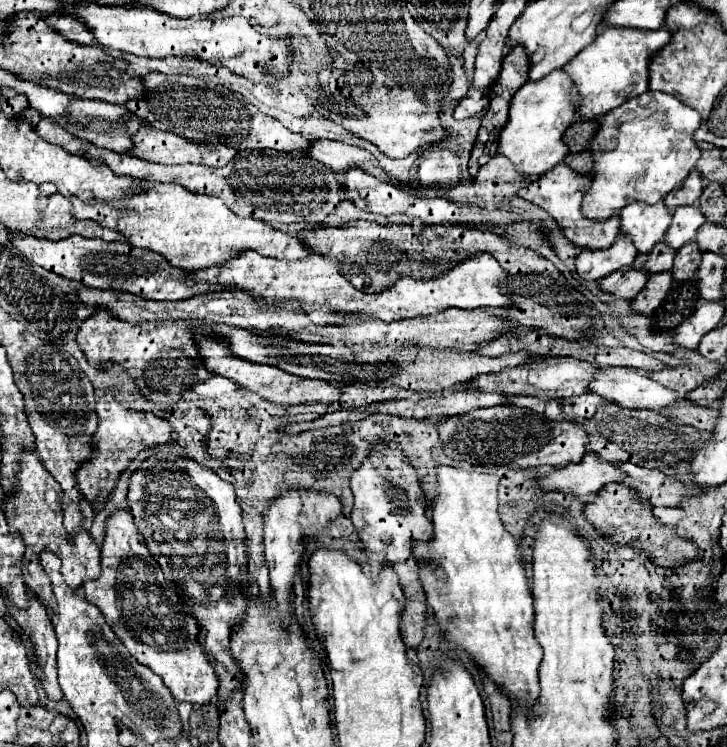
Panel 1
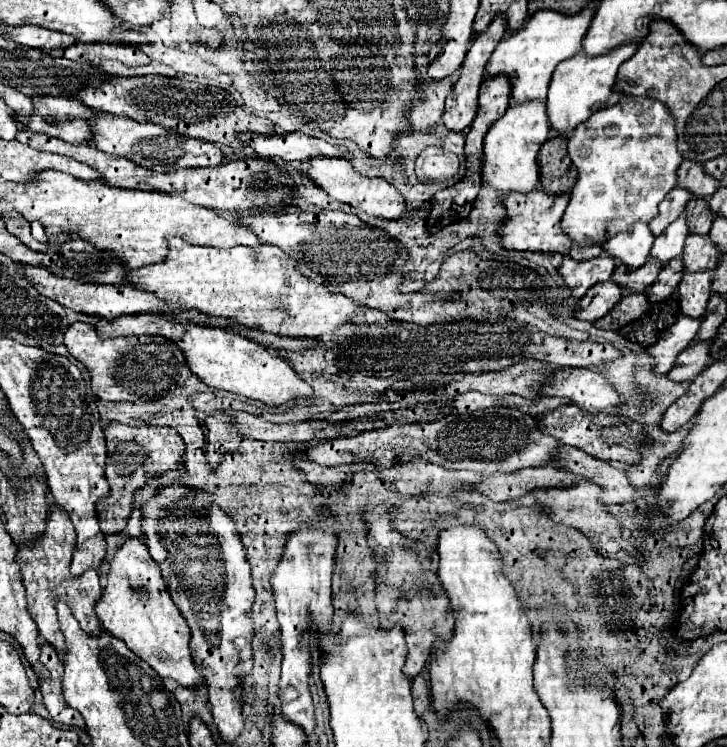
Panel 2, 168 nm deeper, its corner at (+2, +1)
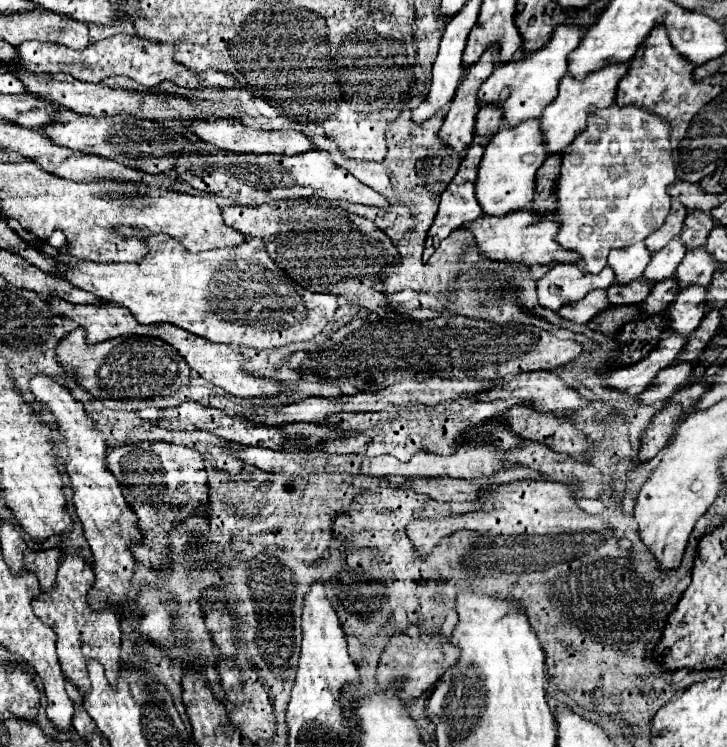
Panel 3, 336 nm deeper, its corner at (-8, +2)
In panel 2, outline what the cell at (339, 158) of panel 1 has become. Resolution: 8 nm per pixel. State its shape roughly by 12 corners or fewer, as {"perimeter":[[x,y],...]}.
{"perimeter":[[304,133],[238,135],[258,157],[308,161],[346,147]]}

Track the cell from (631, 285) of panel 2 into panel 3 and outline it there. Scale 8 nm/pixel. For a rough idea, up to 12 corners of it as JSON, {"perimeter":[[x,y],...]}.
{"perimeter":[[648,280],[612,284],[608,300],[614,306],[642,304],[650,294]]}

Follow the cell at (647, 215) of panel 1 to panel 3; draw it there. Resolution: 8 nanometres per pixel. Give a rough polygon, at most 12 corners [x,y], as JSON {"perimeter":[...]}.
{"perimeter":[[644,242],[612,250],[616,282],[642,278],[652,252]]}

